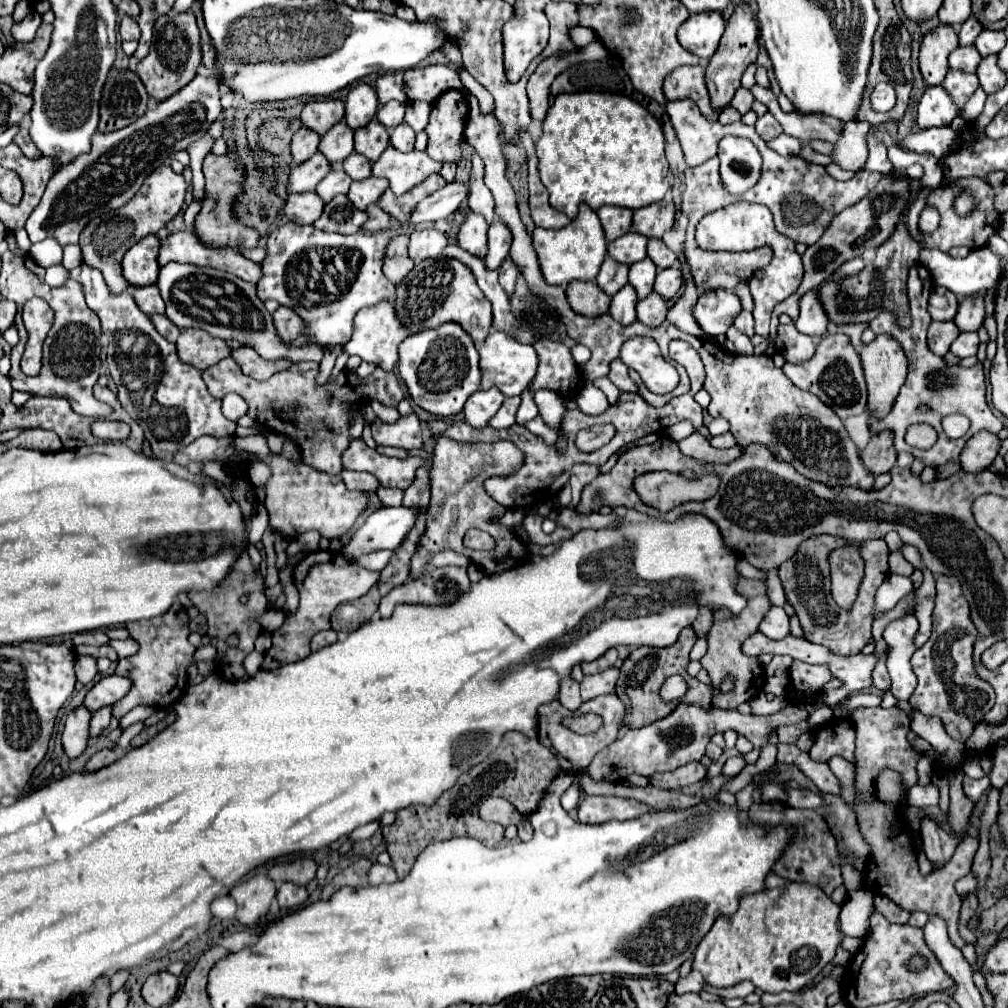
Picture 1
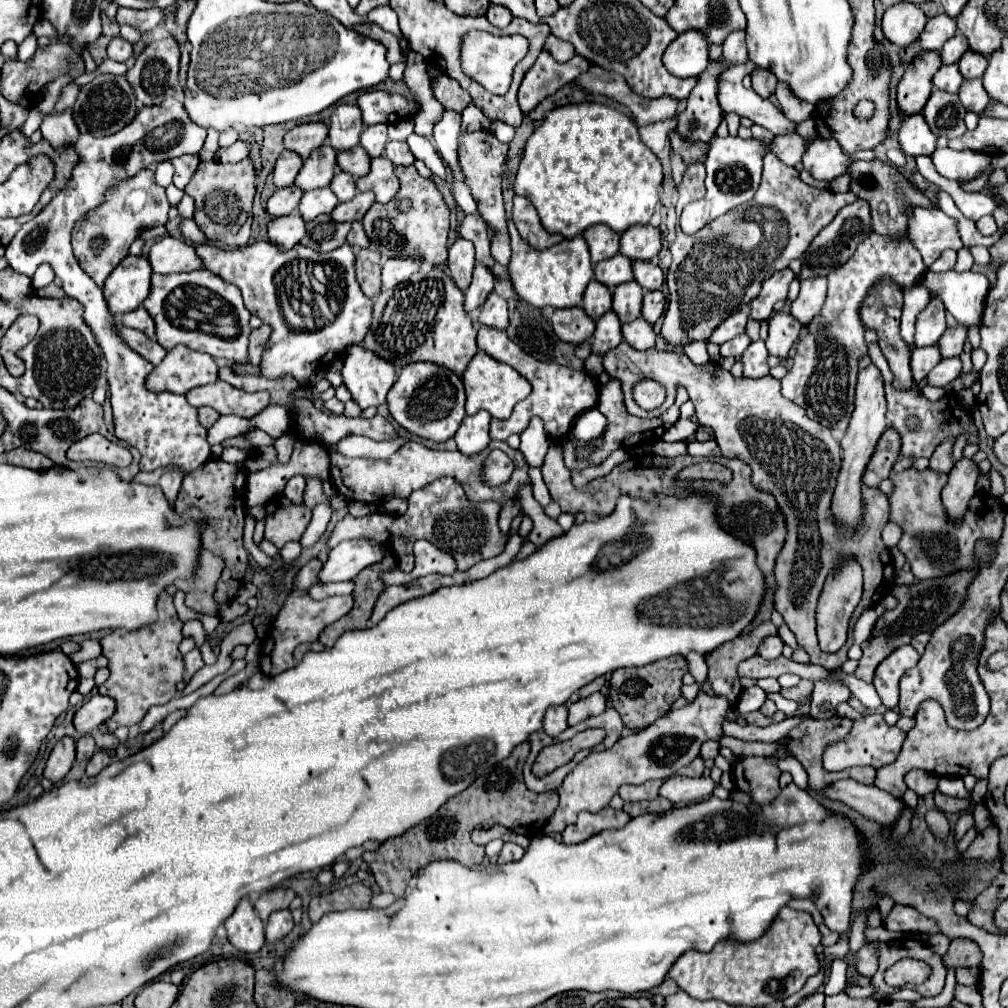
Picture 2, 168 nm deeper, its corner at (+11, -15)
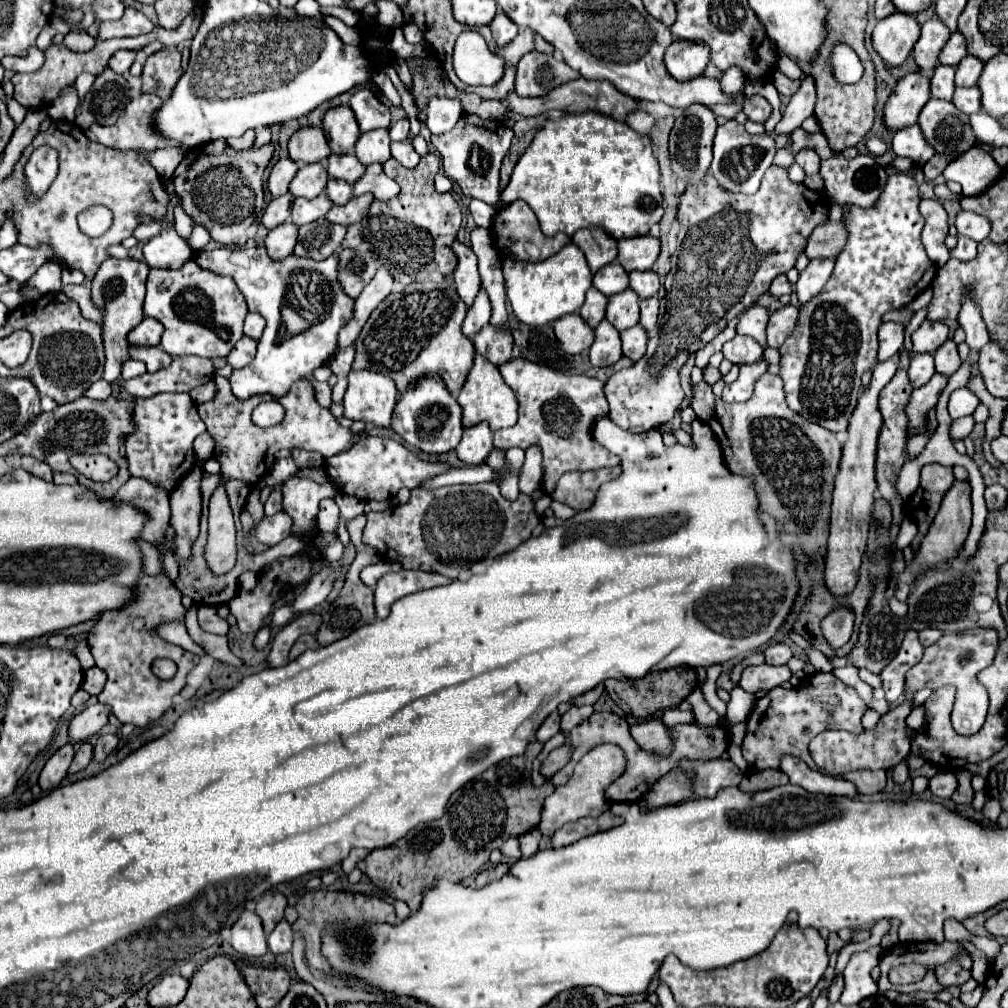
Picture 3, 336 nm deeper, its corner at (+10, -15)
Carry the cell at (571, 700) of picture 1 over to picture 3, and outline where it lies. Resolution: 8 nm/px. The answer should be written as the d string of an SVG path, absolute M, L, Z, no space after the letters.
M555 710L555 712L551 712L551 714L543 720L543 724L539 726L539 730L537 730L537 740L539 740L539 742L547 742L547 740L551 740L557 732L561 732L561 714Z

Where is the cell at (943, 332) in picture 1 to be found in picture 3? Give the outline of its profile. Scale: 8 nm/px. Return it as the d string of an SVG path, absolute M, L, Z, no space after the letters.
M913 354L911 366L909 366L909 380L911 380L913 388L919 388L925 382L929 382L933 374L935 374L933 356L931 354Z

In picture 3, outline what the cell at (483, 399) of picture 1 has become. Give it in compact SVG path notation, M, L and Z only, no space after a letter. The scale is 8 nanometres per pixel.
M479 422L475 426L463 428L463 438L455 448L459 460L465 464L483 464L483 460L493 450L493 432L487 422Z

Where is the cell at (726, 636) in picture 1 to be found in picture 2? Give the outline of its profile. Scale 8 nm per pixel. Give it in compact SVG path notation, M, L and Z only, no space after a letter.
M772 622L760 624L756 630L752 630L750 636L738 636L734 642L728 642L714 652L706 656L708 662L708 682L712 684L712 690L720 696L726 696L730 704L736 702L738 694L742 692L742 686L738 682L736 666L742 660L748 660L750 656L758 654L758 646L764 638L778 634L778 628Z

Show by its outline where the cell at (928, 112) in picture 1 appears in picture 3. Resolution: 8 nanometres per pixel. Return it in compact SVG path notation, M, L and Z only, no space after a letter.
M919 124L901 128L901 130L895 132L895 136L893 136L893 152L897 156L911 158L917 166L923 166L935 154L935 150L929 148Z

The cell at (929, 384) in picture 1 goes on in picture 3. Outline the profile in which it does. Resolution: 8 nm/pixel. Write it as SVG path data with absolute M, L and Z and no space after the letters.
M889 322L889 324L881 324L877 334L879 348L877 353L878 362L889 360L891 356L895 356L901 348L903 348L903 326Z

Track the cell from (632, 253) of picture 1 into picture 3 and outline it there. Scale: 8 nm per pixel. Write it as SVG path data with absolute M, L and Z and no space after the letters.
M613 262L613 264L607 264L605 268L601 268L593 276L593 286L599 292L603 292L605 296L613 296L613 294L623 292L629 286L629 274L619 262Z

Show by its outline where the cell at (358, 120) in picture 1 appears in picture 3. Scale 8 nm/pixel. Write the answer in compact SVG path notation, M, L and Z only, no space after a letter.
M335 106L323 118L323 130L335 154L349 154L359 138L359 126L349 106Z

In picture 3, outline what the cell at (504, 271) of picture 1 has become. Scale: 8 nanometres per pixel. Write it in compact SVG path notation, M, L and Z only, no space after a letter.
M483 326L473 338L475 350L481 356L487 356L495 366L503 364L511 358L513 352L513 336L509 326Z

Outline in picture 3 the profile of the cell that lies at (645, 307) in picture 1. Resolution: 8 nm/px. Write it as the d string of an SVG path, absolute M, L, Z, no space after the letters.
M641 324L631 326L627 330L621 332L621 342L623 342L623 354L629 356L633 362L641 360L641 356L645 356L645 346L647 346L647 332L645 328L641 328Z

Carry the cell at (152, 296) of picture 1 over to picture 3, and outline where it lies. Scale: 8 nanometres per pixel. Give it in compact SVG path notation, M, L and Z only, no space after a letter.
M149 316L141 320L131 332L129 332L129 342L137 346L159 346L161 340L161 324Z

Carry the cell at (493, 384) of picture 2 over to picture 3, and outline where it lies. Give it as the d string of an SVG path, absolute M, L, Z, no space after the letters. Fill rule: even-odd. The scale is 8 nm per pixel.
M481 354L475 356L475 364L467 374L467 380L465 380L463 388L461 388L461 394L459 394L457 402L463 408L463 426L475 426L477 422L487 420L491 430L499 430L499 428L509 428L509 426L513 426L517 422L517 404L519 404L517 394L503 380L497 366L493 366ZM469 400L475 400L475 402L469 402Z

